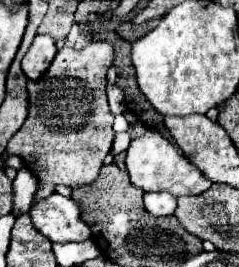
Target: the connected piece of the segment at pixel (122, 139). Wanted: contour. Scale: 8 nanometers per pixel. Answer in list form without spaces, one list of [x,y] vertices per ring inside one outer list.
[[[128,131],[115,134],[114,146],[112,146],[114,154],[124,152],[128,146],[130,146],[130,134],[128,134]]]

